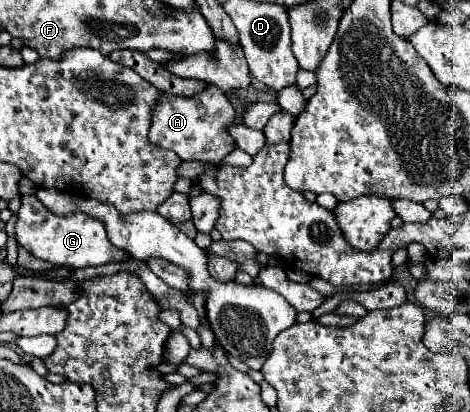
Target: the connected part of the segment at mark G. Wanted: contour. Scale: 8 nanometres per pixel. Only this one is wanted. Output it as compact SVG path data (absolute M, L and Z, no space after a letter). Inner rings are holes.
M36 195L22 197L22 207L18 211L16 221L16 239L20 247L28 249L34 257L44 259L54 265L66 265L66 267L90 267L90 265L104 265L110 261L120 261L122 257L128 257L122 249L116 249L108 237L106 229L100 221L96 221L90 215L70 215L70 217L58 217L52 215L38 199Z

